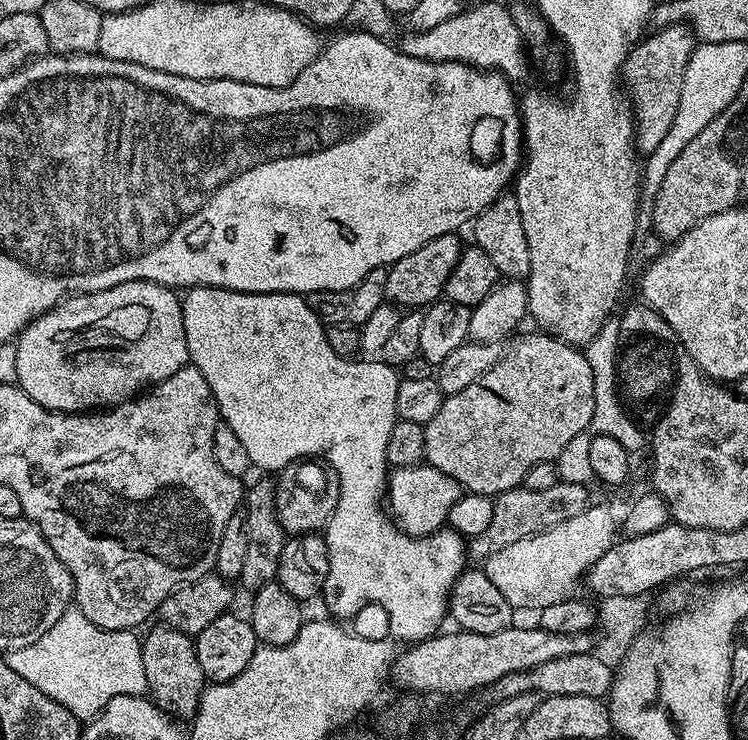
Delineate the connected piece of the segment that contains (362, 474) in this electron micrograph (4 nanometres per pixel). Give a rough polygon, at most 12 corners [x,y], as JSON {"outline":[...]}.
{"outline":[[294,292],[182,296],[191,367],[252,468],[340,497],[322,601],[437,635],[466,568],[386,511],[401,377]]}

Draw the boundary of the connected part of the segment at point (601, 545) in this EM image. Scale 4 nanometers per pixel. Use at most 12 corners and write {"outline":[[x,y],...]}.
{"outline":[[604,508],[522,538],[483,561],[509,598],[573,599],[610,550]]}

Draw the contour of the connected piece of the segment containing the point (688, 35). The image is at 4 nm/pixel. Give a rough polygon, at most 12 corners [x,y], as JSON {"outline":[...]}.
{"outline":[[692,29],[649,31],[625,58],[622,84],[637,153],[670,131]]}

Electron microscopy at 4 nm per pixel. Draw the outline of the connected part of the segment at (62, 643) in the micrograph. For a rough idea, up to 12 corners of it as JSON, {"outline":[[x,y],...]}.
{"outline":[[69,610],[6,659],[81,722],[144,696],[142,640]]}

